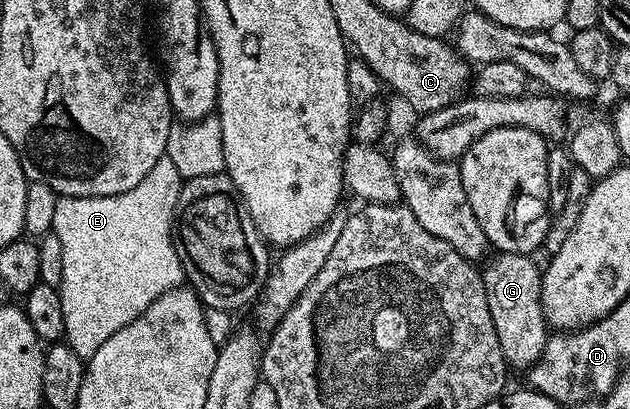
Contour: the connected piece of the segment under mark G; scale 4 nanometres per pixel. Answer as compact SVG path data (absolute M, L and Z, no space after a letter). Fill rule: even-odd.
M499 253L496 259L486 260L487 268L482 268L483 284L487 290L489 313L493 317L493 329L497 329L497 341L501 341L501 353L508 368L530 369L541 357L547 344L549 328L543 316L541 297L540 264L534 263L531 255L508 255Z

